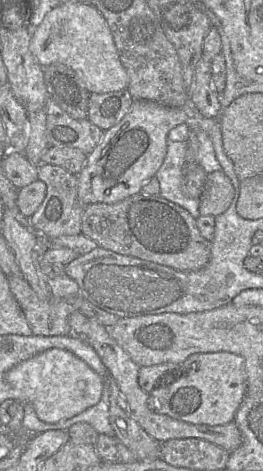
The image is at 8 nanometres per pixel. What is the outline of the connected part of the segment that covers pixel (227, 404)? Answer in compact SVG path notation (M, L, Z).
M227 351L197 353L189 356L181 365L161 374L154 389L149 393L147 404L155 413L191 424L223 425L234 421L245 395L246 374L242 356Z

